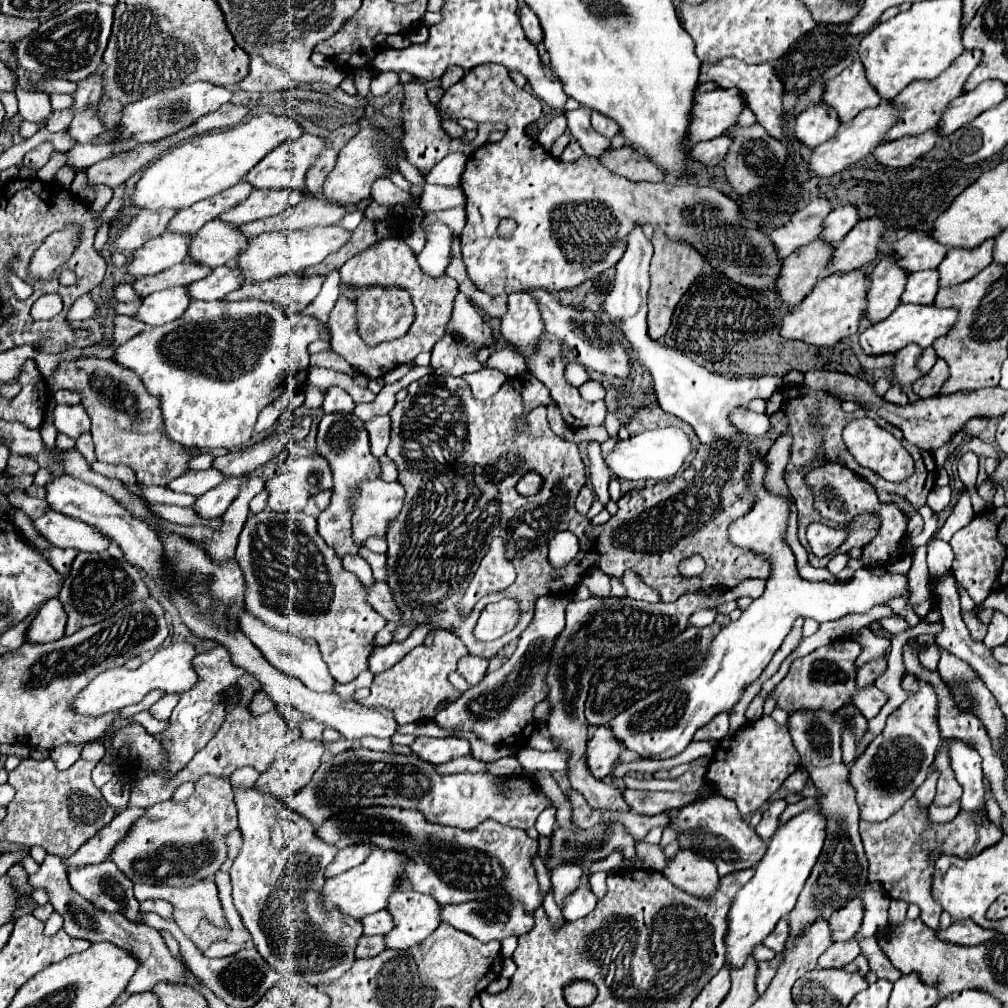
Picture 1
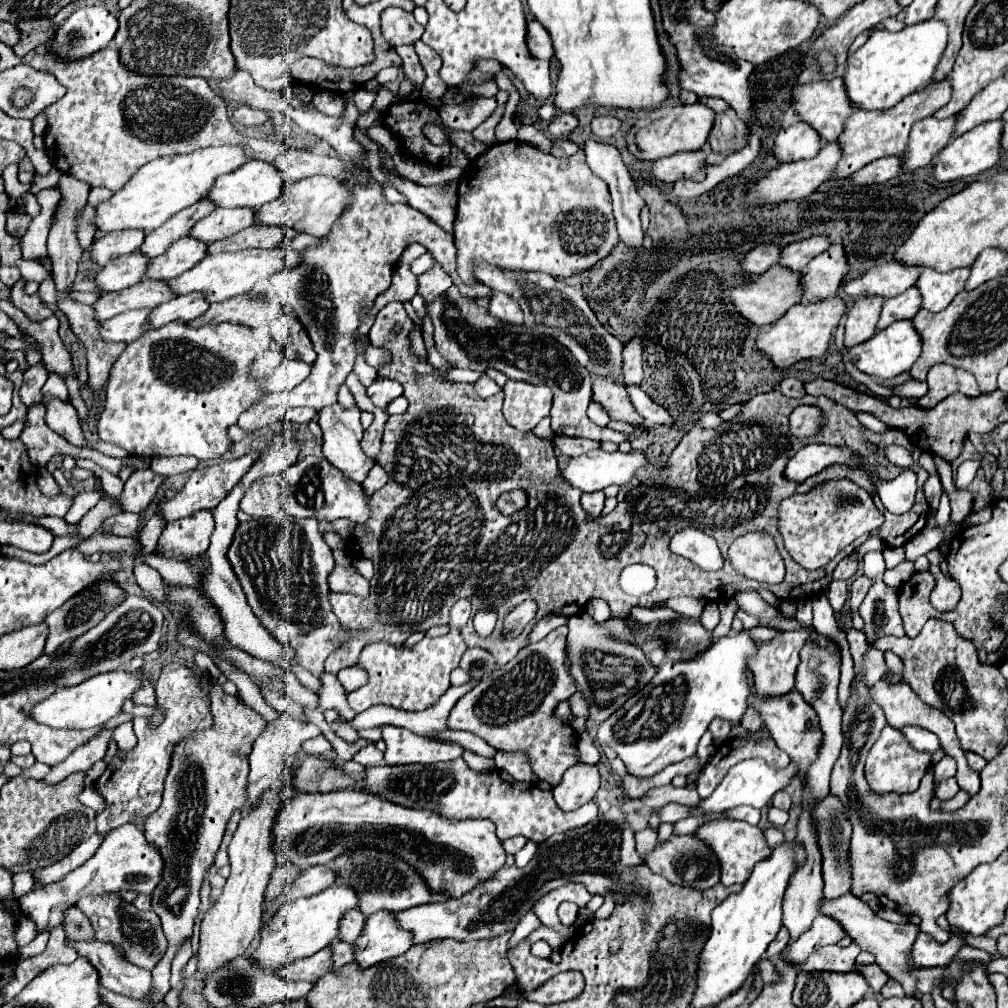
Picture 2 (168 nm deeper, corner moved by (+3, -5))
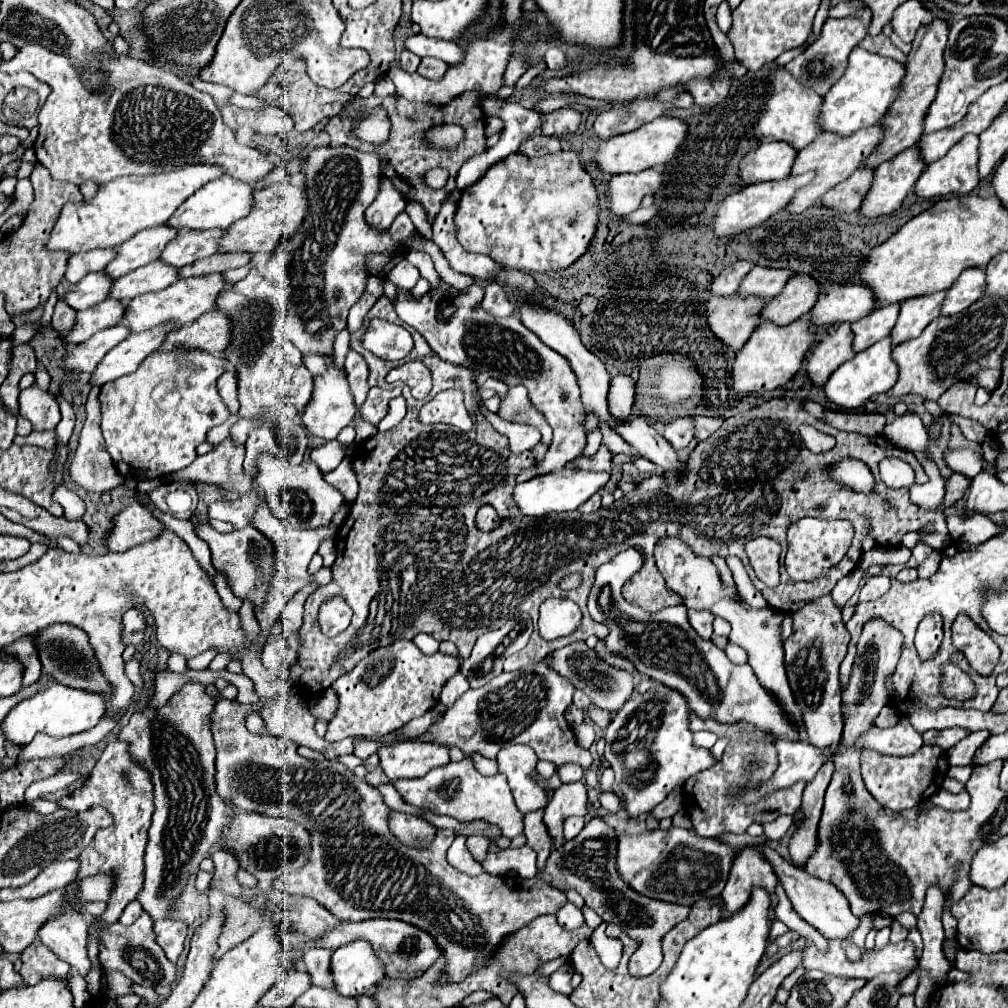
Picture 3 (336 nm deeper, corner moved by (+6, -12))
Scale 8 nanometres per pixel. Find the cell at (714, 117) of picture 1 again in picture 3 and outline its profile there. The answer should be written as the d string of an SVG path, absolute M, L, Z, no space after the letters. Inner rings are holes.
M662 115L662 117L642 125L636 131L630 131L630 133L624 133L624 135L616 135L614 139L602 141L598 145L598 151L596 151L596 163L608 175L640 173L644 169L650 169L650 167L656 167L656 165L664 165L668 159L672 159L678 153L680 145L686 141L686 137L688 137L688 125L682 119Z

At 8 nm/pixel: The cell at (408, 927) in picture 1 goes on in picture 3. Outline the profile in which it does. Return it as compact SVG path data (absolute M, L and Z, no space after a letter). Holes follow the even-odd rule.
M352 941L336 949L330 957L334 987L344 997L368 995L382 979L382 969L368 941Z

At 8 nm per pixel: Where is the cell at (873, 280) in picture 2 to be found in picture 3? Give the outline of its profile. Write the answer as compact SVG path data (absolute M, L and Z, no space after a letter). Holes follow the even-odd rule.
M846 285L846 287L836 287L826 293L820 293L816 305L810 309L810 323L816 327L824 325L834 325L834 323L854 323L862 317L866 317L874 307L874 295L866 285Z

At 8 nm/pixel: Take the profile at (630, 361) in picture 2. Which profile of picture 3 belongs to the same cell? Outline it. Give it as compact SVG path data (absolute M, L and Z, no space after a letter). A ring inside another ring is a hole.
M616 375L610 381L610 391L608 391L608 405L610 405L610 415L618 419L618 423L626 423L630 419L630 409L634 403L634 383L628 375Z

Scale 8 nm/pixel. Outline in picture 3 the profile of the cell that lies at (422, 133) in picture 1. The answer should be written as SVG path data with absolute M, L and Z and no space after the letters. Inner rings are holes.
M402 51L402 53L400 53L400 67L402 67L404 71L414 73L414 71L418 69L418 65L420 65L420 57L418 57L418 55L414 55L412 51Z

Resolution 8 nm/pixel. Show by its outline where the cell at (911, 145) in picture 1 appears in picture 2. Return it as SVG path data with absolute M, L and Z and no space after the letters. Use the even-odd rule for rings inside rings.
M883 156L881 160L865 164L857 170L851 180L855 184L883 184L901 174L901 156Z

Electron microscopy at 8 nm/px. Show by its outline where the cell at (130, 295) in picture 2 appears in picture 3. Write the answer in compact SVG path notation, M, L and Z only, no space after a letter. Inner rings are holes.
M110 297L90 309L76 311L76 323L72 331L68 333L68 337L62 339L62 343L78 345L86 341L88 337L92 337L94 333L118 325L122 321L122 315L124 315L124 303L118 299L110 299Z

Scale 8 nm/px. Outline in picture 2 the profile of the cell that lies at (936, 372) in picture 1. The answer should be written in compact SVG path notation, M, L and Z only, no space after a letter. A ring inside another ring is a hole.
M935 364L927 374L927 384L929 384L929 392L917 400L921 408L933 408L937 402L941 402L943 398L955 392L961 392L965 396L981 394L971 372L953 368L949 364Z

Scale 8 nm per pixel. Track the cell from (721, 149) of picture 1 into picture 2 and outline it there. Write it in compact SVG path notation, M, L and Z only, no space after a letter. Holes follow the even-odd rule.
M707 150L695 152L679 152L675 156L659 158L653 162L651 178L661 182L677 182L681 178L689 180L705 180L707 168Z

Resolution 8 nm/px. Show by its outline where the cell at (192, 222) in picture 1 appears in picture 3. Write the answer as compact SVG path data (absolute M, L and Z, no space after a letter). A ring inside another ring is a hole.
M152 227L146 231L138 231L138 235L130 237L126 243L116 247L116 257L106 265L104 275L110 279L118 279L142 265L156 261L170 239L178 235L172 227Z

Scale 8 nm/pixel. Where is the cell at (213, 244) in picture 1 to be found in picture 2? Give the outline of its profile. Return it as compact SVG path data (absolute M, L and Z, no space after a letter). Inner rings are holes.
M185 236L177 240L165 254L151 260L147 278L151 280L171 280L199 264L207 256L207 244Z

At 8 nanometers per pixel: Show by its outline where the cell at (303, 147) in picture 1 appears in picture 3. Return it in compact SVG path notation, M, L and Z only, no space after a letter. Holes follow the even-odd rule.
M230 177L214 179L206 183L204 187L200 187L190 199L186 199L186 203L182 203L182 207L178 207L178 211L174 211L174 215L166 221L166 225L178 231L182 229L228 229L234 221L250 213L252 195L254 195L254 189L248 183L242 183Z

